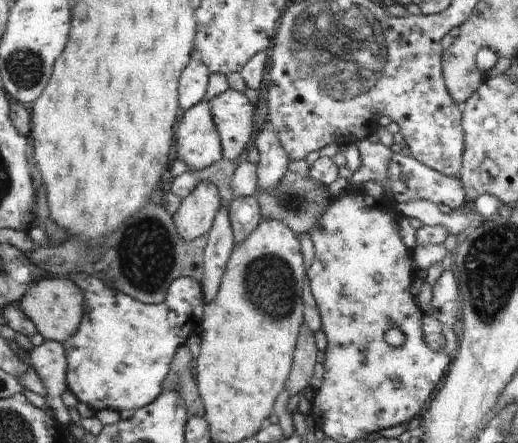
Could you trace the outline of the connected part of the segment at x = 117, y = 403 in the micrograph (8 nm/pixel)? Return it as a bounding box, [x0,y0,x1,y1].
[62,273,204,412]

